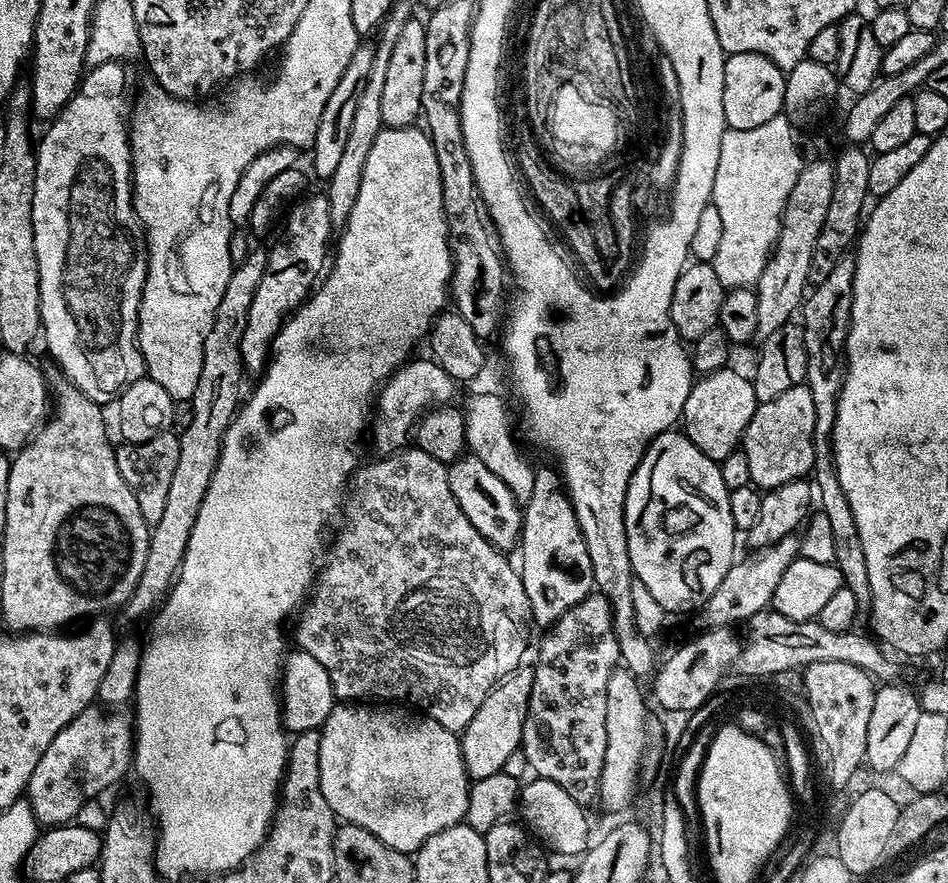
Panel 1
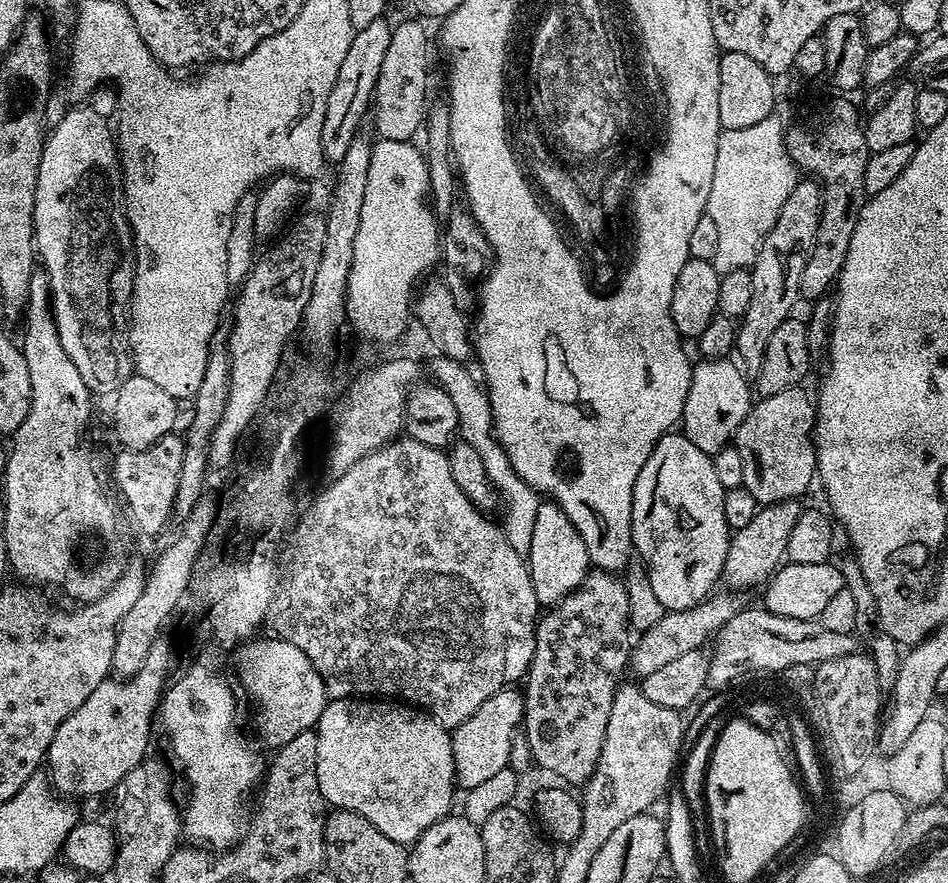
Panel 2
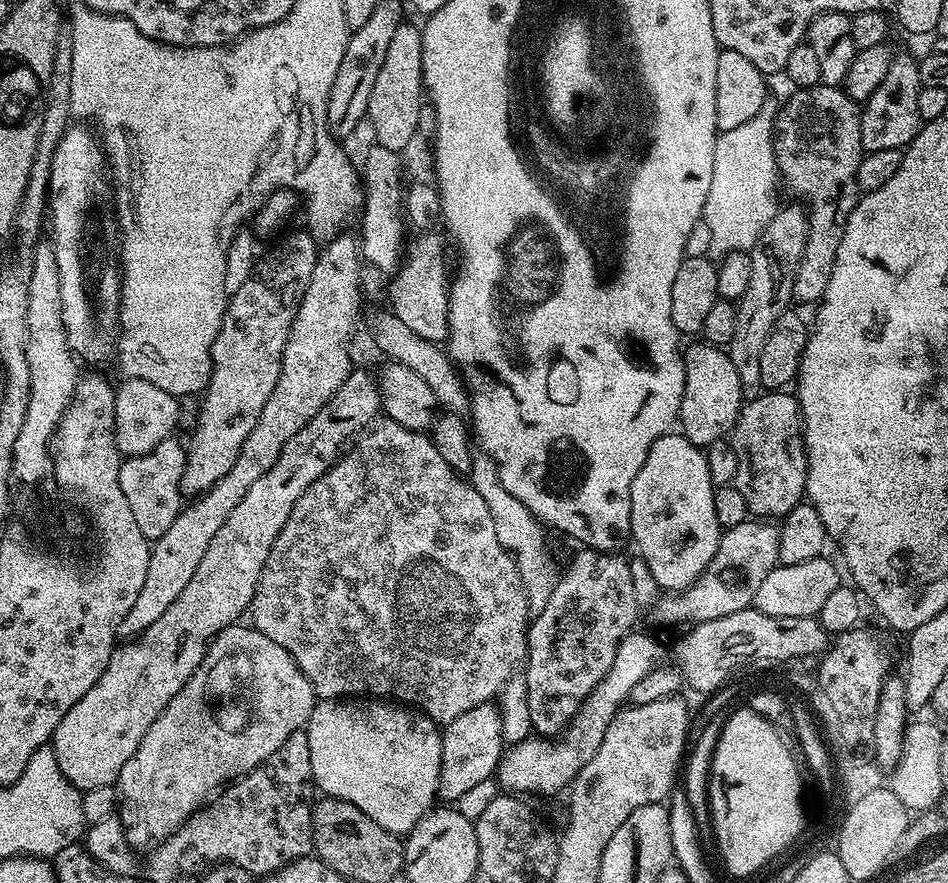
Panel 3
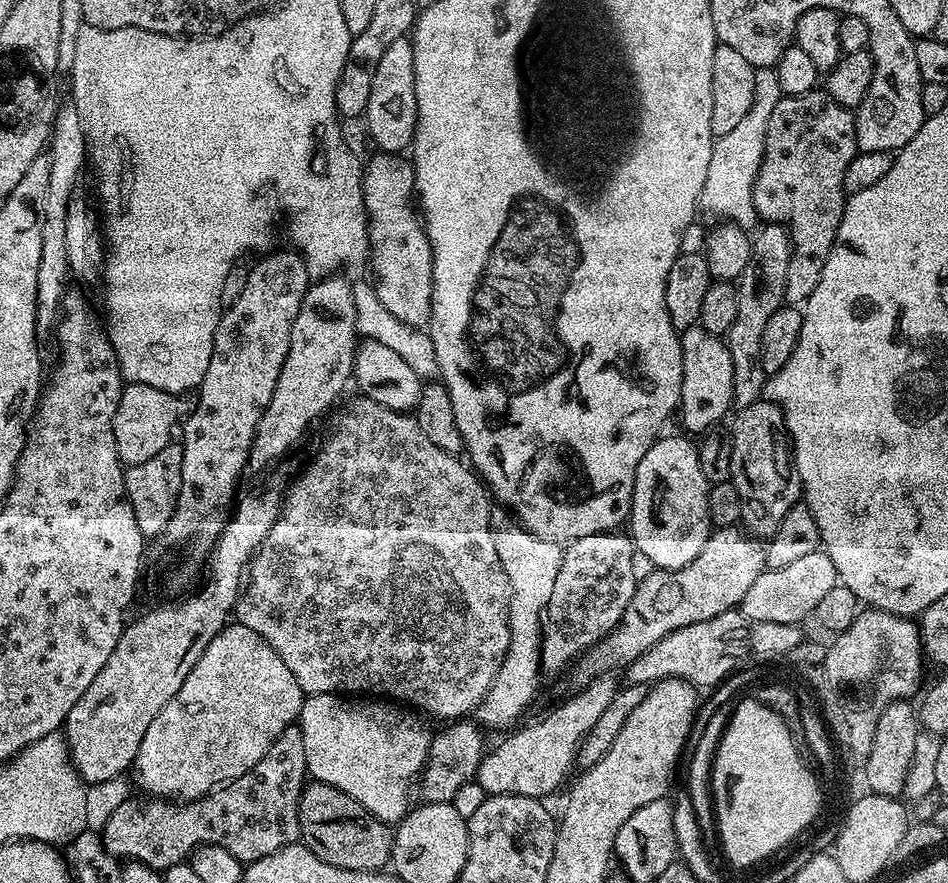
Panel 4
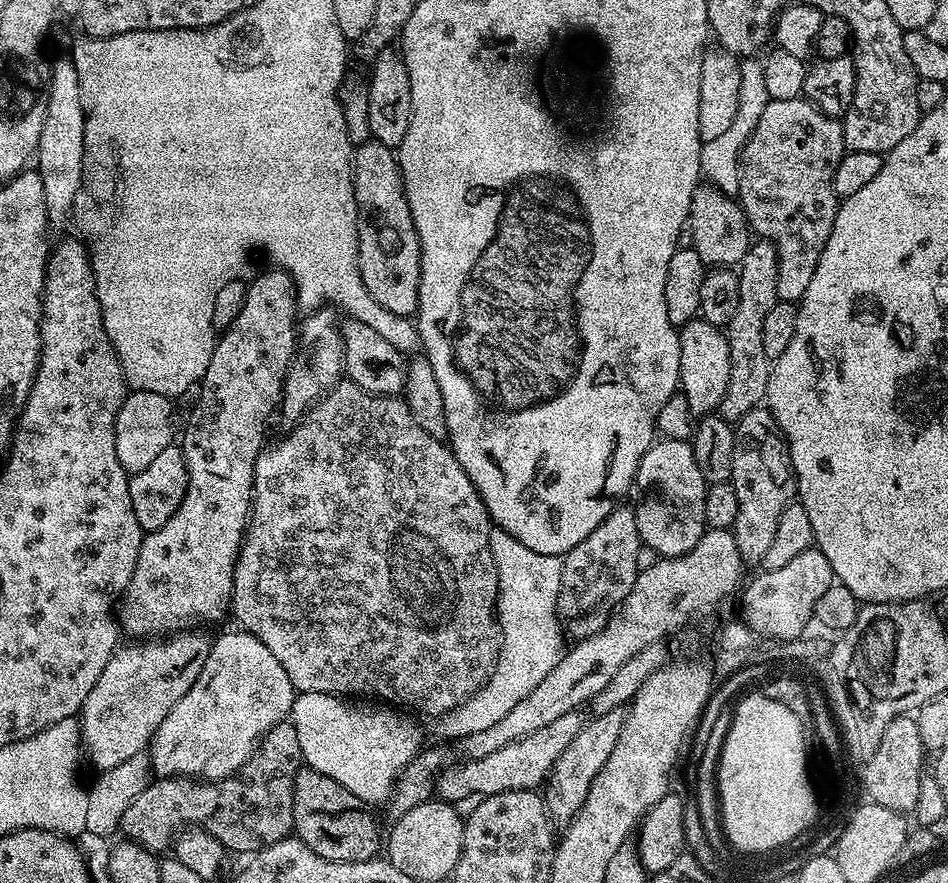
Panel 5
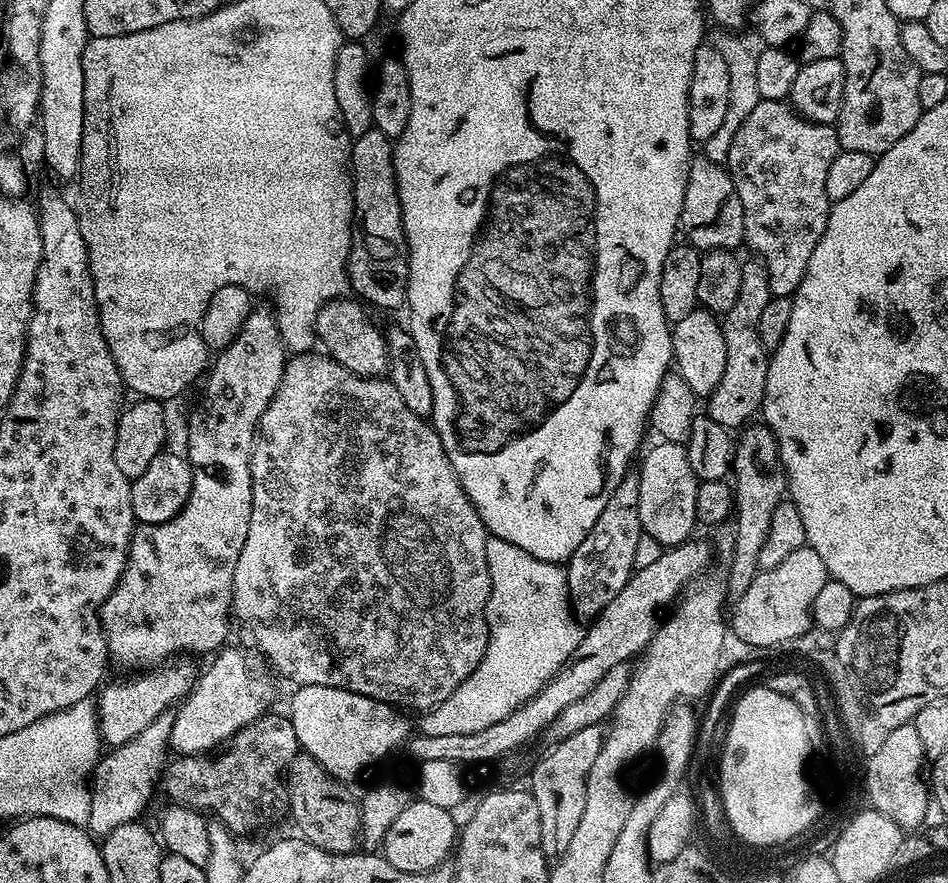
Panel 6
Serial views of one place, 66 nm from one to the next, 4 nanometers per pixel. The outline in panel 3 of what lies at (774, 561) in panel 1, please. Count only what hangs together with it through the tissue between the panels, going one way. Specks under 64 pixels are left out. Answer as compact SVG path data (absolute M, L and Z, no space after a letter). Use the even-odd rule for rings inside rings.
M640 631L629 632L619 643L618 654L615 655L611 670L587 696L579 714L568 725L565 736L559 737L556 741L531 736L505 749L496 775L501 789L512 794L556 794L562 789L565 791L571 785L585 762L601 748L610 722L628 700L635 683L640 682L652 668L659 667L665 661L664 656L667 657L666 644L664 646L654 635Z

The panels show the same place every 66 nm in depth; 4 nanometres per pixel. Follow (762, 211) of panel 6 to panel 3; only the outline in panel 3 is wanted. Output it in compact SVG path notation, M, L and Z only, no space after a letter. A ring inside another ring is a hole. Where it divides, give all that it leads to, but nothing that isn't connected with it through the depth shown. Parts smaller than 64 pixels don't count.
M818 83L793 93L785 104L779 105L772 145L783 187L785 184L794 195L801 196L796 198L803 201L808 213L808 237L794 274L792 299L797 305L815 305L826 294L842 230L846 230L846 222L862 195L855 180L859 162L866 155L860 129L862 108L848 97L843 87Z

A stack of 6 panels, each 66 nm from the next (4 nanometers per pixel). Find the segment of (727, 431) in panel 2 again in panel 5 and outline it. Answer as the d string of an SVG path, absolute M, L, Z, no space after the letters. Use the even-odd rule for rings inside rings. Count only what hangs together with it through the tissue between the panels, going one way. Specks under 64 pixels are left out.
M699 318L695 320L691 320L689 324L683 325L679 329L680 334L680 386L679 391L686 398L686 402L690 406L690 410L692 411L693 417L699 418L701 416L707 416L709 414L715 413L717 409L719 409L720 403L722 402L722 398L726 394L726 386L730 386L730 346L728 345L728 334L727 331L723 328L719 328L718 326L714 326L710 322L706 322L705 320L701 320Z

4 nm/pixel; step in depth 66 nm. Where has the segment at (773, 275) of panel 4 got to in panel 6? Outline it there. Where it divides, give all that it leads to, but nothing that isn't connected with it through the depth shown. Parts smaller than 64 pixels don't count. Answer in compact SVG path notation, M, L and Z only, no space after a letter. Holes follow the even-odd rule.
M748 258L742 263L742 287L738 289L738 302L723 313L724 337L726 338L726 371L722 373L722 382L707 397L706 414L718 422L719 426L729 430L740 430L761 411L766 390L769 353L758 338L756 323L762 318L762 309L773 297L768 281L768 272L759 259Z

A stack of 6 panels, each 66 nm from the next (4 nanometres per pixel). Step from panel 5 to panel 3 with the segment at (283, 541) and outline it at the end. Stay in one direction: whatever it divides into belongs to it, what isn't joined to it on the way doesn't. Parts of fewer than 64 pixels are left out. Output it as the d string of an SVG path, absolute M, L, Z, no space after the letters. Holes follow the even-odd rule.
M385 419L383 423L377 423L371 430L365 431L333 464L331 470L322 478L318 478L318 482L314 482L314 486L310 486L310 490L306 490L306 494L302 494L302 498L298 498L290 518L286 518L286 526L282 526L282 530L264 563L264 569L250 605L250 617L252 616L250 624L251 627L257 628L262 634L266 634L266 638L278 642L278 646L282 646L282 650L286 650L292 655L294 662L298 662L302 674L306 674L306 678L312 684L312 689L314 689L320 700L387 698L389 701L399 702L425 712L437 726L443 726L454 722L454 718L458 718L458 714L466 714L466 710L474 710L474 706L489 703L499 693L500 689L509 680L513 679L515 672L512 671L516 667L517 671L525 663L528 654L528 625L530 620L528 595L524 592L524 583L520 580L520 571L516 569L515 560L502 546L502 542L498 542L498 533L494 531L494 518L490 518L490 510L487 508L482 494L478 494L478 490L474 490L472 483L465 479L461 473L456 472L450 466L446 466L442 454L438 454L438 450L432 445L431 439L425 433L411 432L406 430L406 426L398 426L393 420L389 419Z

